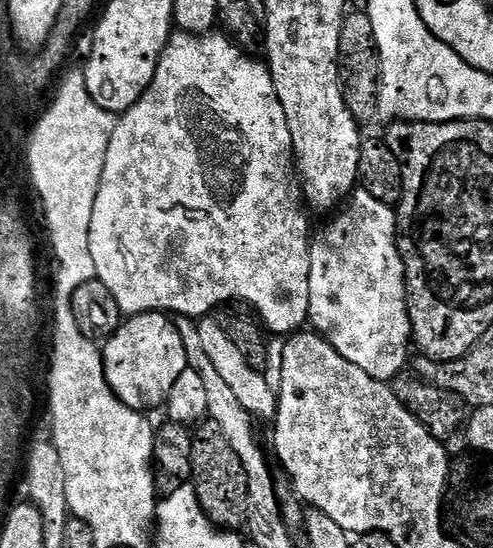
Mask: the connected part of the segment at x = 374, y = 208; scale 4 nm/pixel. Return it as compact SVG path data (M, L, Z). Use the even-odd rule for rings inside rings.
M360 188L355 191L354 196L347 199L346 205L336 216L337 218L329 226L322 227L317 234L315 231L310 238L312 247L310 248L310 308L308 309L308 322L311 329L328 341L342 357L350 360L350 364L358 364L358 368L362 368L362 372L374 376L380 382L391 383L392 379L407 367L404 365L408 362L408 342L410 346L410 339L412 338L412 325L408 319L408 285L404 283L404 261L400 255L398 245L398 214L393 207L387 206L382 200L374 200L374 196L370 196L370 192Z

